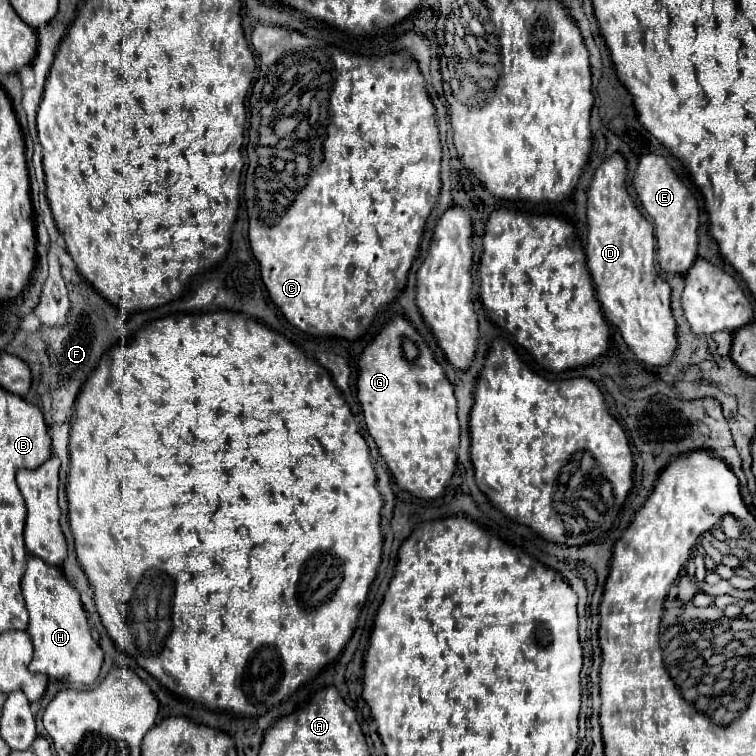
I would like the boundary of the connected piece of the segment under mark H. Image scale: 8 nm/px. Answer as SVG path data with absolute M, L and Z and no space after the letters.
M37 556L27 558L27 570L21 588L29 610L27 632L33 642L33 658L29 662L29 670L73 684L93 684L103 664L103 650L91 636L79 592L65 580L57 566L45 564Z

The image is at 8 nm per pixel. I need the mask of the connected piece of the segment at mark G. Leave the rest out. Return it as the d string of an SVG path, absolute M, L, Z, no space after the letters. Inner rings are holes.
M401 316L393 318L373 344L363 350L357 390L363 416L367 414L367 430L389 466L395 484L423 500L441 496L457 464L457 402L443 368L435 362L433 352L409 320Z

